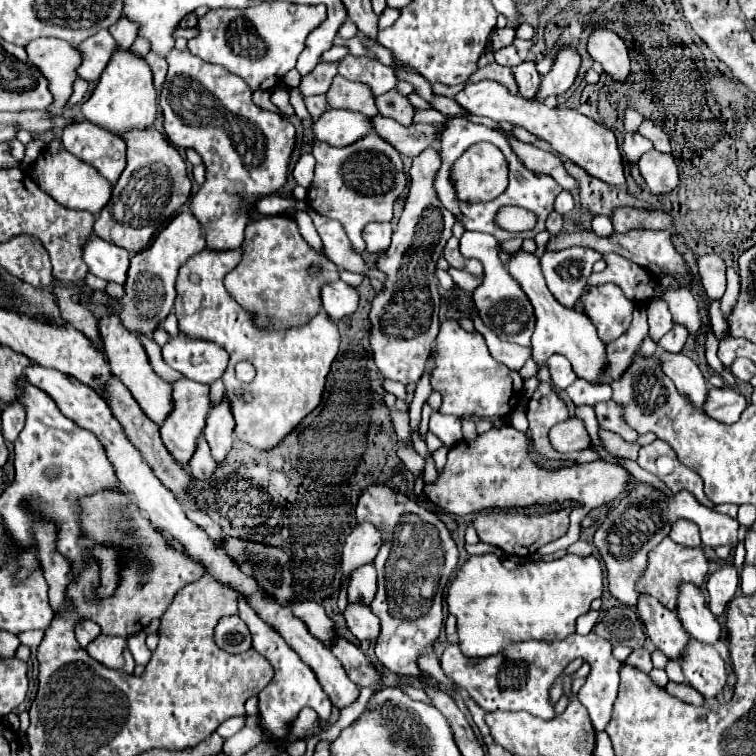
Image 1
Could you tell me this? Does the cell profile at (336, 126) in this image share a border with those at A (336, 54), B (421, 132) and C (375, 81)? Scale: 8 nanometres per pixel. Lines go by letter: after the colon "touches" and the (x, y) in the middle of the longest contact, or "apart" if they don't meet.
A: apart
B: touches (373, 124)
C: apart

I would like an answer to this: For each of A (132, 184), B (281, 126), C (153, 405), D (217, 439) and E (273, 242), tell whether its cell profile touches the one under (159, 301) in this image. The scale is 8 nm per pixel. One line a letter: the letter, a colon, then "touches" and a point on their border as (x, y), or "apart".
A: touches (158, 231)
B: touches (199, 223)
C: touches (122, 321)
D: apart
E: apart

